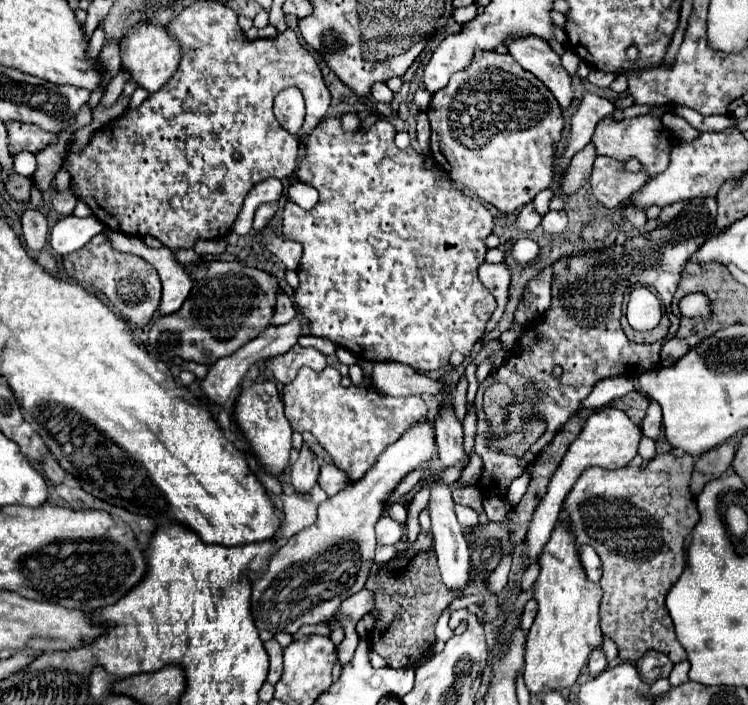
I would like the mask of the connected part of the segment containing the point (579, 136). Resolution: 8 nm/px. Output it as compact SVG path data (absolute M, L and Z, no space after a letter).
M589 92L585 94L579 110L575 112L575 116L571 120L571 138L569 138L569 144L567 144L565 152L563 152L563 156L557 158L559 172L563 172L567 168L567 164L571 162L571 158L581 148L585 148L591 142L591 136L595 132L597 122L603 116L609 116L613 110L615 110L615 106L609 100L599 98L595 94L589 94Z

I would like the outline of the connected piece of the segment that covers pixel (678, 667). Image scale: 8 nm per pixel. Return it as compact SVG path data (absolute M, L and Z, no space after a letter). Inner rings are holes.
M683 660L683 662L675 664L673 670L671 670L671 676L669 676L671 686L679 686L679 684L687 682L687 680L689 680L689 678L687 678L687 672L689 672L689 660Z

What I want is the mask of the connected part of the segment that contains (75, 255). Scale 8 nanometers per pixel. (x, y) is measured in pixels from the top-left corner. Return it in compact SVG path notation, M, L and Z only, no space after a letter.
M97 234L81 250L63 256L63 266L73 280L101 290L111 306L115 306L115 310L135 326L147 326L159 308L161 280L155 268L135 254L115 250L105 234Z

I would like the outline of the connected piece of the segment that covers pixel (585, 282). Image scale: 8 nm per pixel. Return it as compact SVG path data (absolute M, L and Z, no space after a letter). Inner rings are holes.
M695 198L687 202L679 216L669 224L657 226L655 230L641 236L633 236L625 240L625 244L613 244L609 248L591 250L577 256L563 256L559 262L555 262L551 306L543 312L541 322L535 324L533 330L525 330L525 334L519 338L519 346L507 358L505 368L499 368L489 376L489 382L509 384L513 390L517 390L517 394L523 394L527 384L535 384L539 414L543 414L547 430L523 456L503 454L495 446L487 444L491 440L491 428L483 412L483 404L479 404L475 452L483 460L483 470L477 488L485 498L507 496L509 484L517 476L521 476L527 464L537 458L537 454L549 444L549 440L553 440L557 428L563 426L569 416L579 410L581 400L589 396L599 380L609 376L627 376L629 370L645 372L659 364L661 346L633 344L621 330L619 318L623 294L629 286L637 282L647 282L647 286L653 286L659 298L667 306L671 306L673 294L681 278L681 270L715 230L715 216L715 198ZM556 365L563 370L560 378L552 375Z

